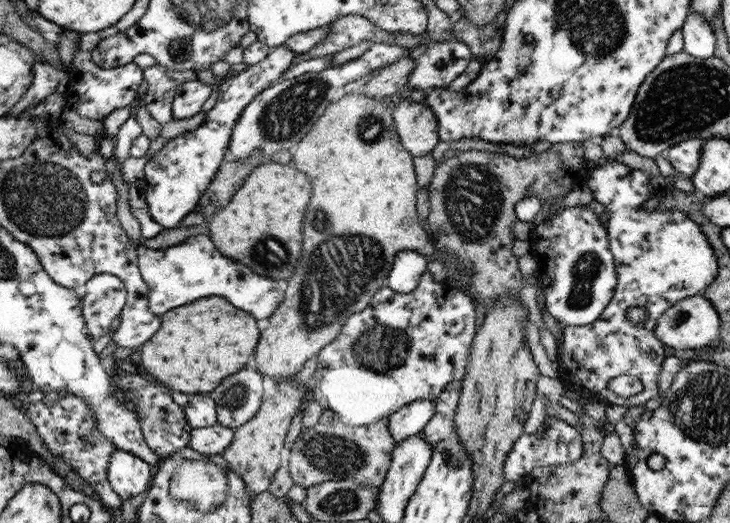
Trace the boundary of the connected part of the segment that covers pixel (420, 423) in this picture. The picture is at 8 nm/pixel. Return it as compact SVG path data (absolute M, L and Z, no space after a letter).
M418 399L402 405L388 419L388 429L397 444L422 433L428 421L436 414L434 401Z

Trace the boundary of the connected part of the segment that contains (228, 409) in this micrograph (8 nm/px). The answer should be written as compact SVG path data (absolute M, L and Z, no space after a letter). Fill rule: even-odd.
M248 366L224 378L209 393L216 403L217 422L232 429L247 423L263 402L263 384L263 375Z

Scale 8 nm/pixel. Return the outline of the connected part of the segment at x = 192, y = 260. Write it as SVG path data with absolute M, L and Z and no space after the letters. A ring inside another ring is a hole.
M197 234L184 242L165 249L151 249L140 245L139 265L143 279L150 286L150 310L158 316L200 298L222 296L232 306L252 314L256 321L268 319L283 302L286 282L254 274L246 264L224 255L209 235Z

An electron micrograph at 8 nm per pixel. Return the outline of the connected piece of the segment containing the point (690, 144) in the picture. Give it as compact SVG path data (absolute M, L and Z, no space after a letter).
M702 138L683 140L676 146L670 147L665 157L672 163L678 174L691 178L700 166L700 155L704 143L706 139Z

